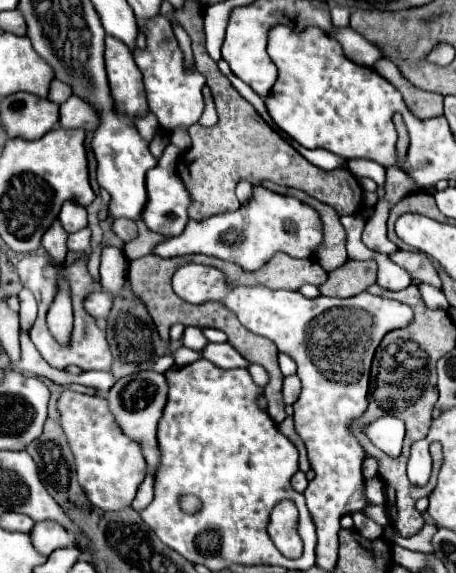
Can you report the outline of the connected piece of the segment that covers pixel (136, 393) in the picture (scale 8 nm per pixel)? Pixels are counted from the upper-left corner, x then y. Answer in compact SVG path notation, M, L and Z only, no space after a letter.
M139 371L135 375L123 377L109 391L111 413L115 415L123 433L129 435L131 439L135 439L141 445L143 455L145 455L147 465L149 465L147 477L141 483L141 487L137 491L137 497L133 501L133 509L137 509L137 511L145 509L153 501L153 485L155 485L153 477L155 477L159 461L161 461L159 441L157 441L157 425L159 425L159 419L163 415L165 403L167 403L167 379L165 379L165 373L157 373L157 371Z

